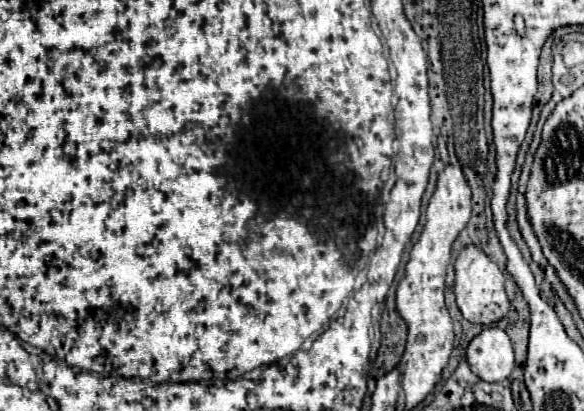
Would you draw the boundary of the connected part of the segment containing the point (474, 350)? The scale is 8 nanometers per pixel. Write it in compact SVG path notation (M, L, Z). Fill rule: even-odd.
M485 328L467 348L471 370L487 382L503 382L513 370L513 346L501 328Z

